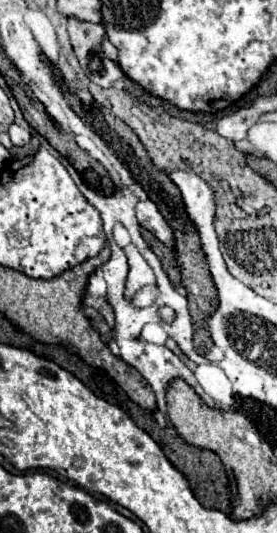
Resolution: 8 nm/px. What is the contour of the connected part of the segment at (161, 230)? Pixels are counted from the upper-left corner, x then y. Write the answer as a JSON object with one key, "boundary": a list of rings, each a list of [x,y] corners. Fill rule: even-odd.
{"boundary":[[[153,201],[147,203],[137,203],[137,221],[141,227],[145,227],[147,231],[151,231],[165,247],[175,251],[175,237],[173,237],[173,229],[169,227],[169,223],[161,217],[161,213],[157,211]]]}

